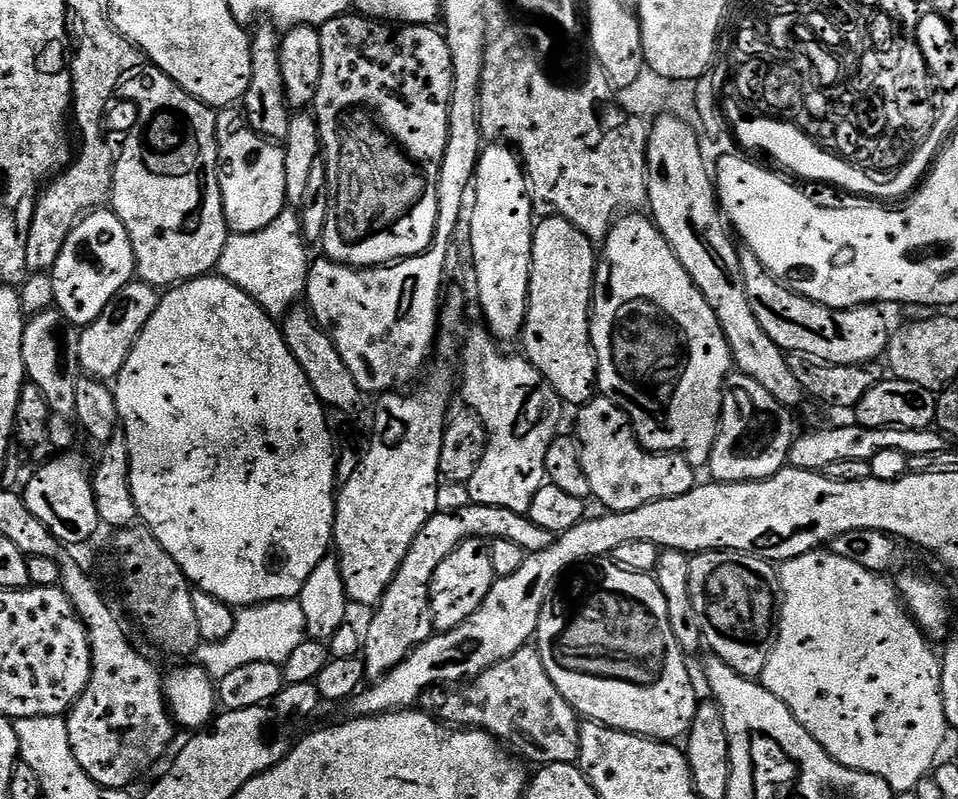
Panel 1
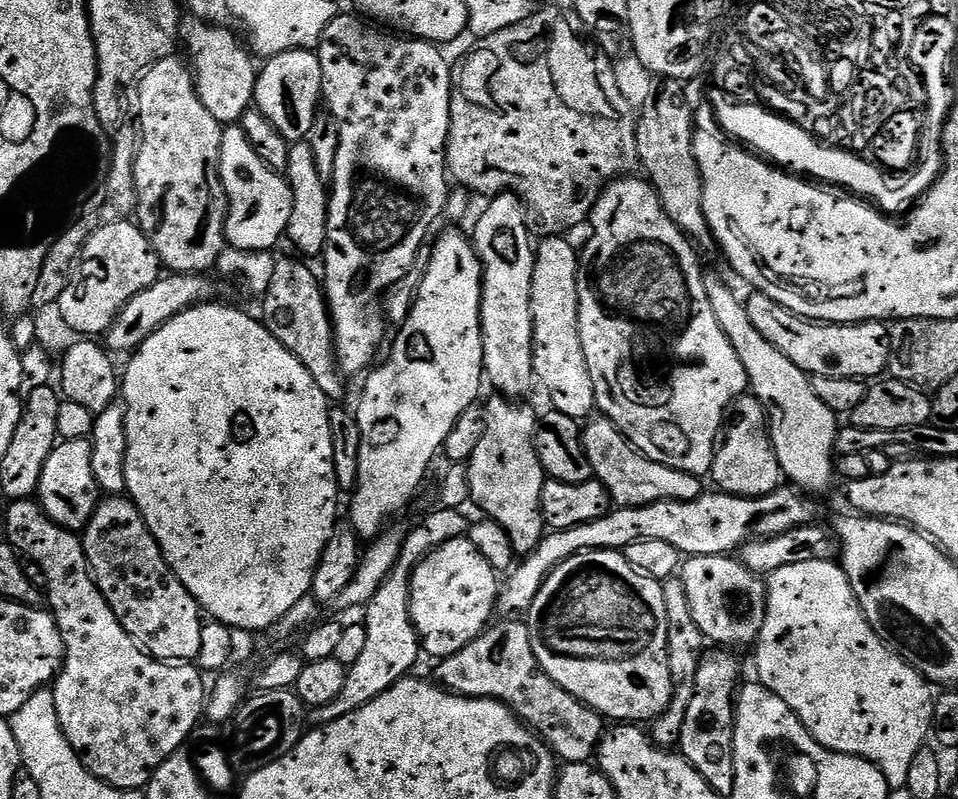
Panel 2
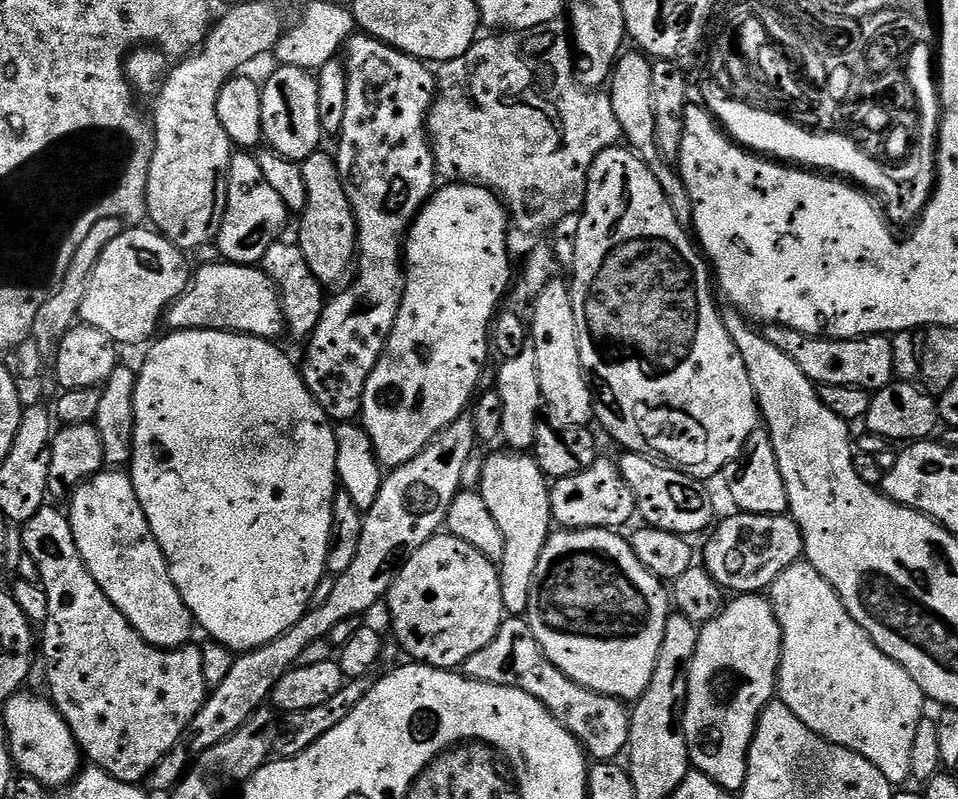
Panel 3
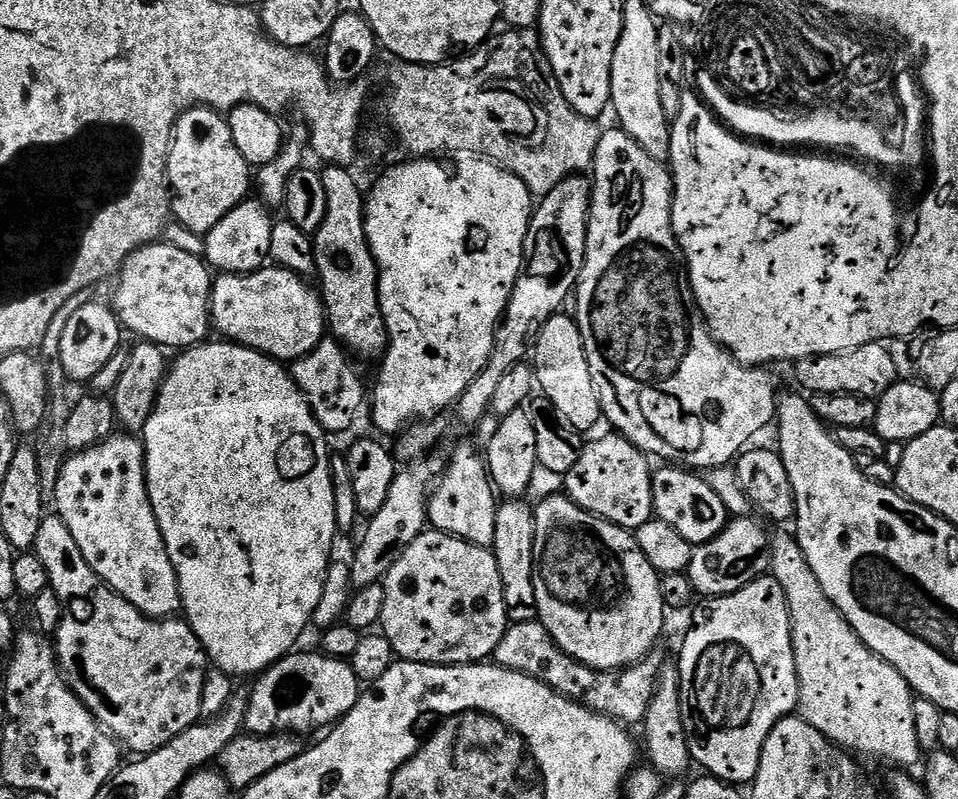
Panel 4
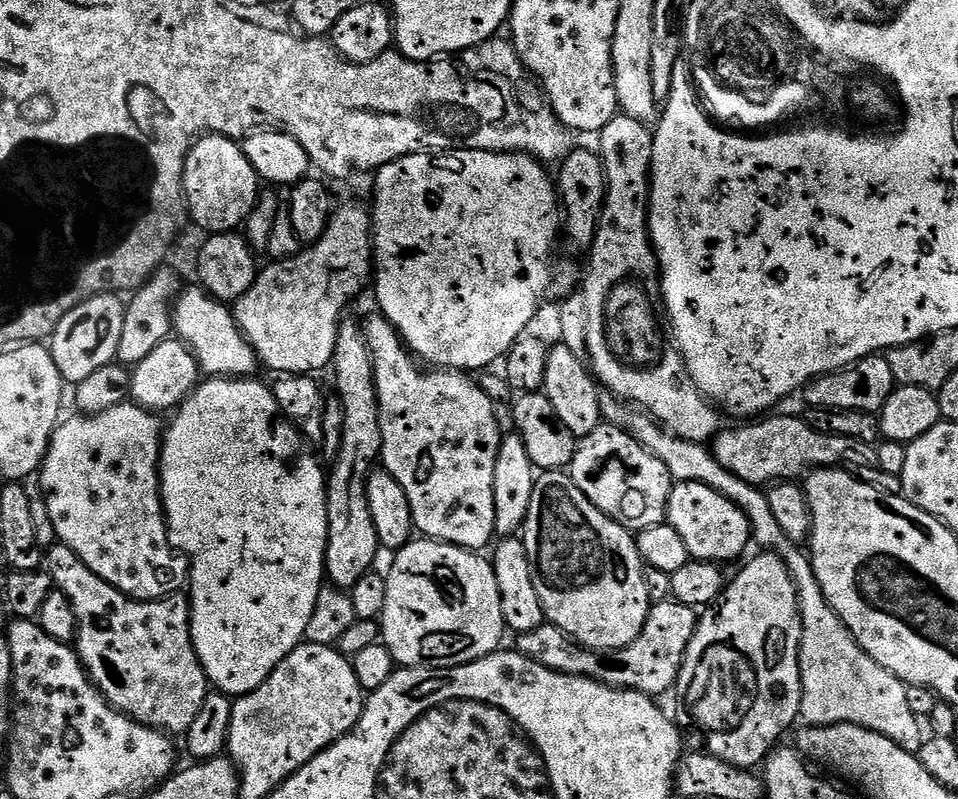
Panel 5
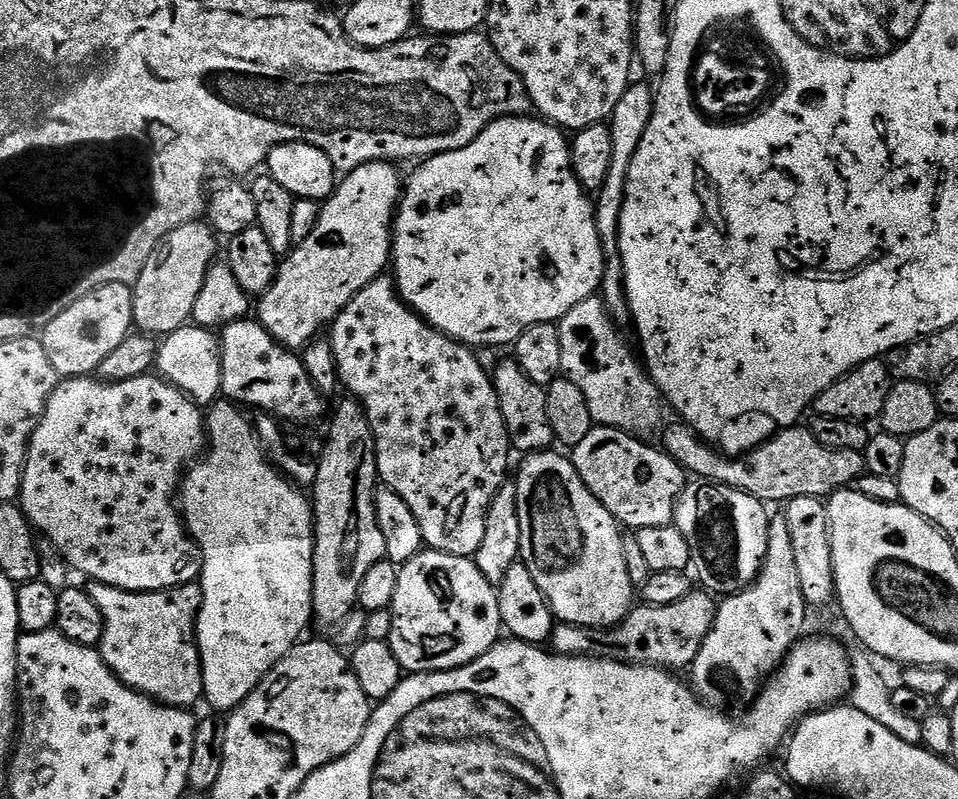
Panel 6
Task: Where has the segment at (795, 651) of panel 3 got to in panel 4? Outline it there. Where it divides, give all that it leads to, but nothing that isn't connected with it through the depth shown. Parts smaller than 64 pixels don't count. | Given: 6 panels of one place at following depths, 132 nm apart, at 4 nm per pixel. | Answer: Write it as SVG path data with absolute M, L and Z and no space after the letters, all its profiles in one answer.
M780 530L771 537L772 566L770 574L782 586L782 594L786 594L788 613L792 619L792 645L796 659L796 673L800 687L798 715L800 719L810 722L814 730L818 730L833 744L849 753L861 752L864 756L877 756L888 764L897 764L897 769L908 770L911 764L919 765L922 750L918 746L918 734L914 730L914 693L912 687L878 654L874 654L858 638L858 634L842 618L842 614L826 598L826 590L814 578L814 570L810 570L810 562L806 562L806 554L800 541L791 531Z

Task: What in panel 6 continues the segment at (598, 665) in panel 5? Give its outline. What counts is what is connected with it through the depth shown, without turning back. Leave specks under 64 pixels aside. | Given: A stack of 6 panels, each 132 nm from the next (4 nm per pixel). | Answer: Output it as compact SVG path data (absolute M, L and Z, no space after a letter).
M693 590L686 594L686 598L670 602L670 606L650 606L641 603L633 607L624 621L615 628L587 628L577 624L557 623L552 629L550 648L557 656L596 656L599 660L613 660L616 664L642 664L646 668L665 670L687 669L694 662L698 650L702 650L702 642L706 642L706 634L710 634L714 626L717 607L718 600L713 593L707 590Z

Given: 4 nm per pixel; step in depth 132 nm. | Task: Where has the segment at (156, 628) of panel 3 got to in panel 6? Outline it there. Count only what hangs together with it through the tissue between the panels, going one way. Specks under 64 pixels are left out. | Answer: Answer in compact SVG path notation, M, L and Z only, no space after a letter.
M158 374L126 378L126 382L110 384L106 380L92 376L74 376L64 378L57 383L55 390L46 402L46 410L38 422L28 444L28 460L24 464L24 477L20 483L18 503L24 509L26 518L32 523L39 535L50 538L54 546L62 554L69 569L73 573L81 572L89 576L89 581L98 584L109 584L127 592L157 592L173 588L179 584L191 584L200 575L200 547L188 535L181 513L174 503L174 497L182 483L186 469L205 451L206 448L206 416L201 405L195 404L184 392L179 392L170 382L166 382Z

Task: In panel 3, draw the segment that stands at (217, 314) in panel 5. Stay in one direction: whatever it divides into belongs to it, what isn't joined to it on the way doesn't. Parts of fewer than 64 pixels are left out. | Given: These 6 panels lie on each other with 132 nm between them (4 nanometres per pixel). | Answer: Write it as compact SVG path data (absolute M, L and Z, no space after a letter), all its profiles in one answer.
M144 226L129 227L102 250L80 307L79 319L83 323L102 330L102 334L120 346L151 341L165 312L188 289L190 279L185 253L159 231L140 227Z

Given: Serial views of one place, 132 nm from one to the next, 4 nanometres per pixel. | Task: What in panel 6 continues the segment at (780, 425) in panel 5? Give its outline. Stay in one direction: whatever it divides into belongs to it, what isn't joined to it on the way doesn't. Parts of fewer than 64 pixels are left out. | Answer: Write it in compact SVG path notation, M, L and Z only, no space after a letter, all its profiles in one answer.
M676 422L668 432L668 455L673 456L685 473L704 482L725 484L734 490L742 490L754 498L771 502L787 502L794 498L818 496L827 498L833 492L849 487L859 476L865 475L864 454L858 450L830 451L818 438L814 438L811 427L793 426L782 428L765 444L744 453L743 456L725 456L701 438L688 424Z

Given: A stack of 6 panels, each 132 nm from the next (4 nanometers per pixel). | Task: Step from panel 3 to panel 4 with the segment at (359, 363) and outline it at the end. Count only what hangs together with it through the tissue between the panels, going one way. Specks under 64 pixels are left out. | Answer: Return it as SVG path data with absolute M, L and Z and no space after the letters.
M325 338L320 341L319 346L310 350L301 360L291 361L290 375L297 386L300 387L300 393L308 400L312 408L312 413L316 415L316 421L324 427L325 433L344 432L356 420L356 415L360 412L360 407L365 407L366 396L364 400L364 380L360 377L360 372L355 368L353 357L346 351L344 345L340 344L334 338Z

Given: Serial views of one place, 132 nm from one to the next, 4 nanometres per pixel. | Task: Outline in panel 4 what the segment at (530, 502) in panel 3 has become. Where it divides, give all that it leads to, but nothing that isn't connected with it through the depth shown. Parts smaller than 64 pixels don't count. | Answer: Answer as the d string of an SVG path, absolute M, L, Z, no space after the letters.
M508 498L497 507L494 522L494 542L491 551L496 554L498 574L502 574L502 594L506 602L506 614L514 624L530 622L537 619L538 598L534 594L534 508L530 503L520 498Z

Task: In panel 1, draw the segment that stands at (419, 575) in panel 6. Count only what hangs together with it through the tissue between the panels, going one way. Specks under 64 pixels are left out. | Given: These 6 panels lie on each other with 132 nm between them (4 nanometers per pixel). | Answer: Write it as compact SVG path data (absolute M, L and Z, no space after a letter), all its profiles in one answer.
M483 540L462 542L462 546L458 546L454 554L450 554L446 562L442 562L438 570L434 570L432 579L433 629L437 633L442 633L462 626L462 622L466 622L466 618L470 618L470 614L474 614L474 610L482 606L486 594L490 594L492 583L497 579L494 566L490 562L489 545Z

